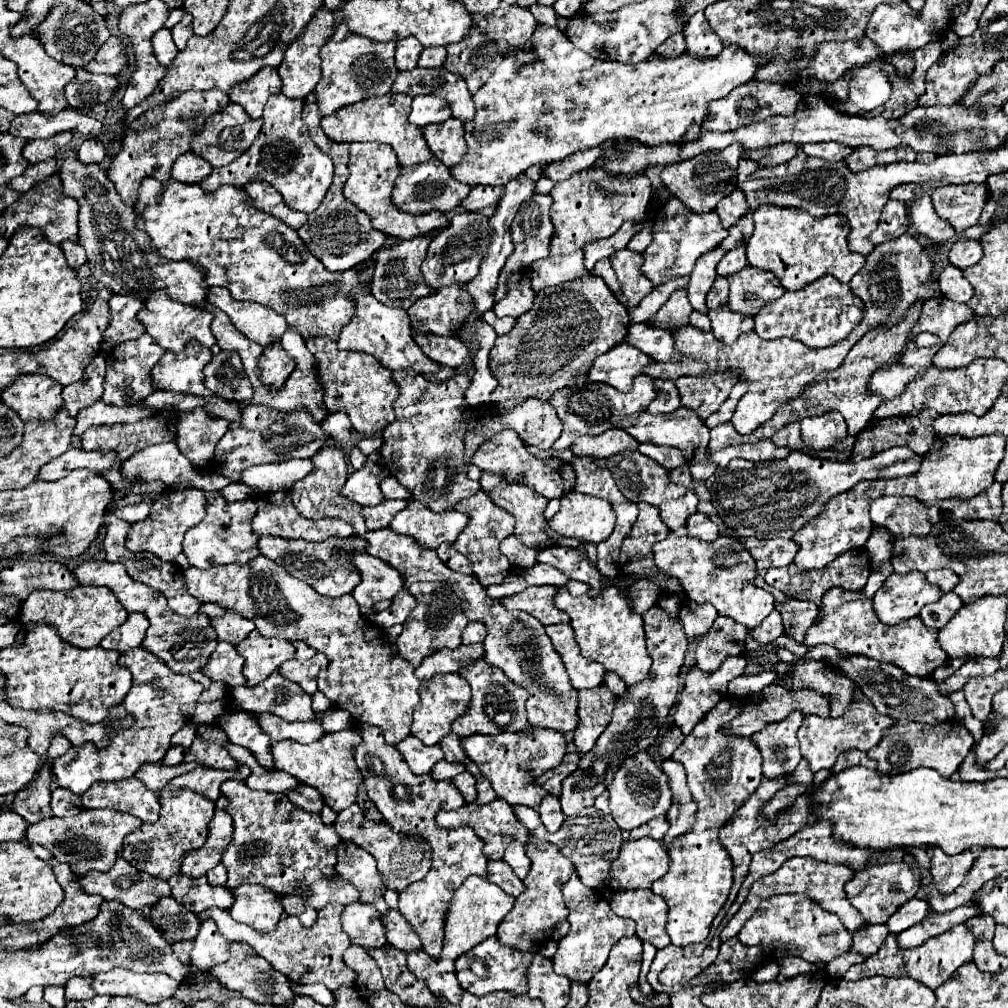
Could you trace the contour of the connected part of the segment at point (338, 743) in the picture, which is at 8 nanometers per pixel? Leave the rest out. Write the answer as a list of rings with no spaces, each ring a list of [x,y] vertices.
[[[352,729],[326,733],[320,741],[314,741],[310,745],[302,745],[296,741],[278,741],[272,745],[274,767],[310,787],[316,787],[322,793],[324,801],[338,813],[356,801],[356,791],[362,783],[362,773],[354,763],[354,749],[360,741],[360,735]]]

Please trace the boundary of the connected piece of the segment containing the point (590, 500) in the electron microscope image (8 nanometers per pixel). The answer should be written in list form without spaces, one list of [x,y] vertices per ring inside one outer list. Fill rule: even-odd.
[[[570,491],[560,499],[560,509],[548,525],[558,535],[600,543],[612,533],[614,523],[616,515],[608,501]]]

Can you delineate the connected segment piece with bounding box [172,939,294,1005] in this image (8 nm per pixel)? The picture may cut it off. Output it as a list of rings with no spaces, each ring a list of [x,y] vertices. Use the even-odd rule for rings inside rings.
[[[182,939],[182,941],[172,943],[172,951],[176,953],[176,957],[180,957],[180,961],[188,961],[188,975],[206,973],[206,975],[218,979],[218,983],[222,983],[226,989],[238,991],[238,993],[242,993],[242,997],[246,997],[254,1003],[286,1005],[292,1001],[294,993],[290,989],[288,977],[284,977],[284,973],[272,969],[272,965],[268,965],[268,961],[264,961],[264,957],[260,957],[250,945],[240,943],[240,941],[232,941],[230,943],[232,945],[232,957],[224,965],[216,965],[216,969],[196,969],[196,965],[192,965],[192,959],[190,959],[192,945],[194,945],[194,939]]]

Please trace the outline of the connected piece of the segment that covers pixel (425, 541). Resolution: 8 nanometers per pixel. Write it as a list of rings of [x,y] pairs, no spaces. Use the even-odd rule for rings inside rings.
[[[410,499],[406,509],[394,515],[390,529],[414,537],[422,547],[436,549],[440,543],[454,543],[466,523],[468,517],[460,511],[448,509],[444,513],[434,513],[420,505],[420,501]]]

